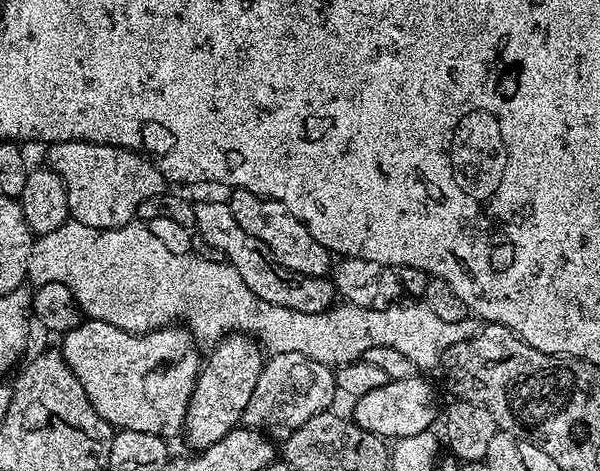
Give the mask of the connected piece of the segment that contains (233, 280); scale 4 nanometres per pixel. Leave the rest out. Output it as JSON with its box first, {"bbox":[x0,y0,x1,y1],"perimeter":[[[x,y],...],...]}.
{"bbox":[27,221,481,369],"perimeter":[[[74,221],[62,223],[57,229],[38,236],[32,242],[27,274],[33,279],[35,275],[36,284],[57,281],[65,285],[79,302],[86,318],[100,319],[126,331],[154,331],[156,327],[168,326],[169,321],[185,321],[191,334],[203,345],[214,345],[224,335],[246,333],[258,340],[264,352],[271,355],[301,353],[313,361],[321,361],[321,365],[332,369],[362,360],[365,349],[373,349],[377,345],[389,345],[389,349],[398,349],[399,352],[405,353],[405,357],[413,361],[416,369],[438,368],[449,345],[457,345],[457,341],[471,339],[481,326],[480,320],[475,317],[456,323],[441,321],[441,317],[437,317],[433,309],[419,301],[400,301],[385,309],[361,309],[352,303],[344,302],[342,305],[332,305],[321,313],[301,313],[285,309],[281,305],[266,303],[263,299],[257,298],[249,289],[249,285],[245,285],[241,273],[237,273],[237,269],[230,263],[214,263],[211,259],[202,259],[201,256],[195,255],[196,253],[178,255],[165,249],[165,245],[161,245],[161,241],[157,241],[157,237],[149,233],[146,225],[135,226],[104,229]]]}

